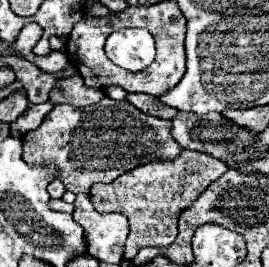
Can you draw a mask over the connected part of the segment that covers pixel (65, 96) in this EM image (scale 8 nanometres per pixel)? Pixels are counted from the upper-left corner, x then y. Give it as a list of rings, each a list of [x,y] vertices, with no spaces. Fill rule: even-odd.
[[[79,73],[75,77],[69,77],[69,79],[59,79],[59,83],[57,83],[51,93],[49,100],[53,104],[69,103],[73,107],[93,105],[93,103],[101,101],[101,97],[105,95],[101,89],[87,87]]]

